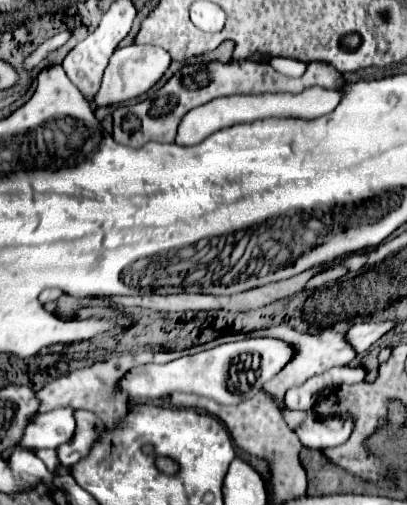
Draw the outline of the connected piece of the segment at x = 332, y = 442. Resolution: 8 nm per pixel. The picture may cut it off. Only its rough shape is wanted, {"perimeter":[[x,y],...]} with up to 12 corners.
{"perimeter":[[314,411],[296,429],[304,447],[348,441],[352,419],[320,419]]}

